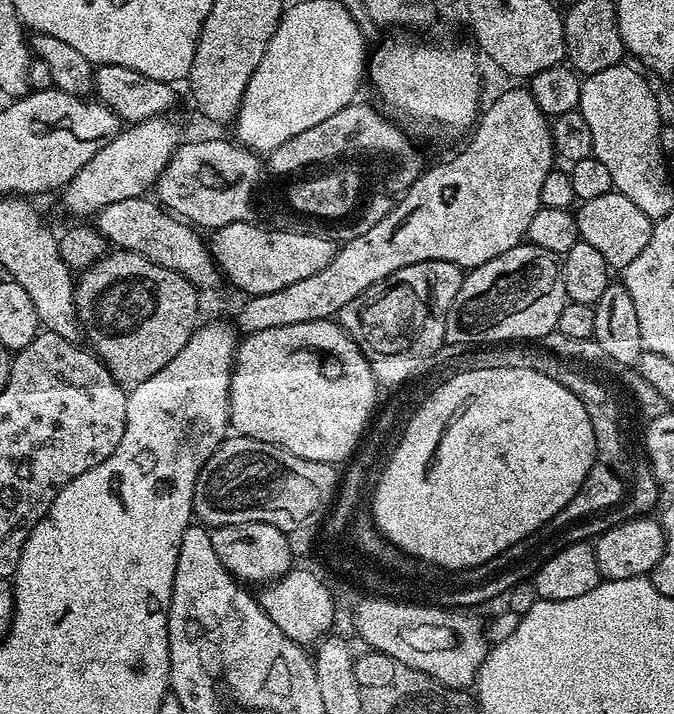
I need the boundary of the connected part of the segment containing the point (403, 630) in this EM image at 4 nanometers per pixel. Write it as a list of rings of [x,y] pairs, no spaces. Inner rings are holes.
[[[375,594],[362,597],[354,604],[354,626],[369,649],[398,658],[398,662],[422,670],[422,674],[448,688],[468,690],[475,685],[476,675],[490,647],[483,621],[457,609],[438,608],[420,602],[408,604],[406,600]]]

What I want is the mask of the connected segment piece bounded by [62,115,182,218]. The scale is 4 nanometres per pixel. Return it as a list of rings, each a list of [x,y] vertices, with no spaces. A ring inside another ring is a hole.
[[[167,115],[152,116],[139,124],[125,127],[74,178],[62,189],[64,204],[76,218],[88,218],[100,212],[110,202],[122,202],[122,198],[138,198],[155,185],[170,158],[180,149],[182,137],[180,128]],[[88,216],[88,217],[84,217]]]

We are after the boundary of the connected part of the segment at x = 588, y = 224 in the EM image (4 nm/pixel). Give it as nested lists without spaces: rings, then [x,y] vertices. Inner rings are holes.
[[[607,192],[583,201],[578,207],[575,213],[577,235],[581,241],[594,246],[613,269],[622,270],[629,265],[649,242],[653,221],[621,192]]]

